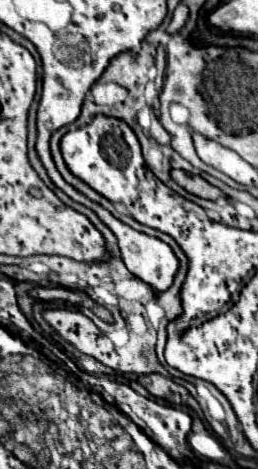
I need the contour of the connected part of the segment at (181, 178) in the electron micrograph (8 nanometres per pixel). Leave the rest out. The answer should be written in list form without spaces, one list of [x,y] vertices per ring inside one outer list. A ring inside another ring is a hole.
[[[181,169],[171,171],[171,177],[173,177],[173,181],[175,181],[179,187],[183,187],[185,191],[189,191],[191,195],[197,195],[197,197],[201,197],[201,199],[211,199],[211,201],[215,201],[215,199],[223,197],[223,193],[221,193],[217,187],[213,187],[213,185],[209,185],[205,179],[195,177],[195,175],[189,175],[189,173],[181,171]]]

